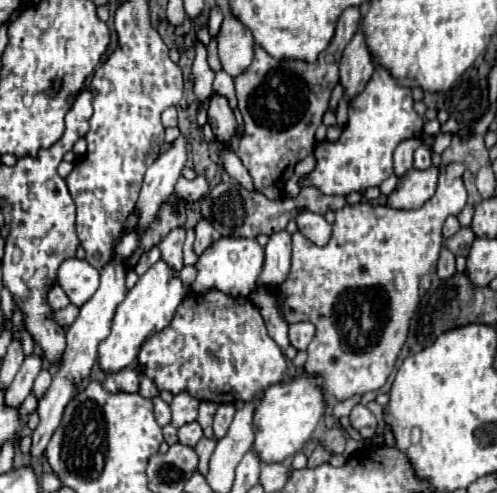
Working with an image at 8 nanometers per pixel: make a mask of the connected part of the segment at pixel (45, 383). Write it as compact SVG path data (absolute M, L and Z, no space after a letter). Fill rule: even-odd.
M42 370L40 374L38 374L38 378L36 378L36 382L34 382L34 386L32 386L32 390L34 390L34 394L40 398L42 394L44 394L44 390L50 386L50 380L52 380L52 376L50 376L50 370Z

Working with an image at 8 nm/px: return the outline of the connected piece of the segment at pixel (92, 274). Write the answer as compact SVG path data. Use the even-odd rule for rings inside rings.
M70 258L58 270L58 284L72 304L82 306L98 290L98 270L86 260Z

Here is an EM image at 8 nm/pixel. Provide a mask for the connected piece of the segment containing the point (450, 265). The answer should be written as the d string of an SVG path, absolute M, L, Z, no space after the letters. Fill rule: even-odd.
M442 246L442 252L440 252L440 258L438 258L438 276L444 280L444 278L450 278L454 274L454 254Z

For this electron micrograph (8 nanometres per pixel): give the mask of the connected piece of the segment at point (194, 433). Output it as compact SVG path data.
M198 422L184 424L184 426L178 430L178 440L180 440L180 444L184 444L184 446L196 446L200 438L202 438L202 428L200 428Z

